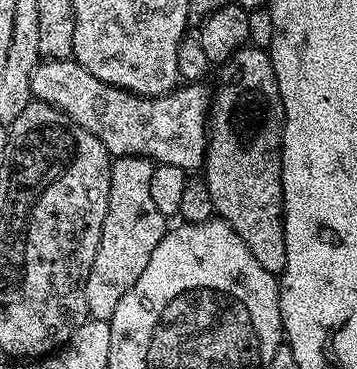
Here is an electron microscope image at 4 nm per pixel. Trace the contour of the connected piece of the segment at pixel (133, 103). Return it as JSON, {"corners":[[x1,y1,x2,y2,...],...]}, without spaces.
{"corners":[[41,59,30,74,30,90,33,97,64,112,82,130,94,134,106,146,108,155,145,156,156,164,169,164,185,170,199,169,204,163,206,147,206,121,210,116,210,92,200,82,188,82,177,86,164,96,140,96,136,92,127,92,124,88,115,88,112,84,102,82,102,78,94,78,90,70,86,70,75,60]]}

